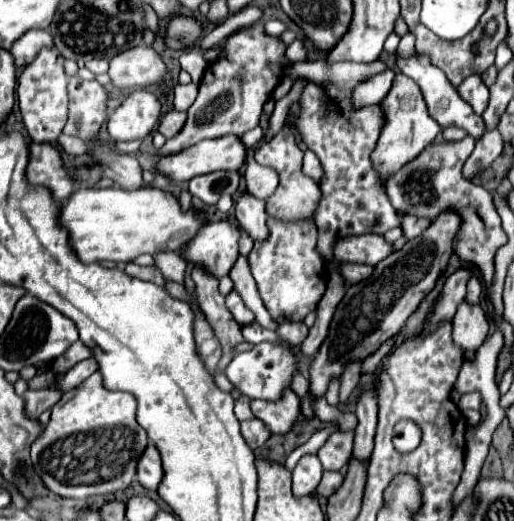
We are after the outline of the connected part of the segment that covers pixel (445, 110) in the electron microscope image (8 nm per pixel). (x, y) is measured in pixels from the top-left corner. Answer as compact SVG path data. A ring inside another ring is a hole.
M415 54L415 56L407 58L407 60L405 60L405 58L397 58L397 66L401 68L401 72L403 72L405 76L413 78L413 80L419 84L419 88L421 88L421 92L423 92L423 96L425 96L429 114L441 124L442 129L445 128L445 126L455 124L455 126L467 130L467 134L473 136L473 138L477 138L477 140L483 136L485 124L481 124L481 118L473 112L473 108L469 108L469 104L467 104L465 100L461 100L457 88L447 80L447 76L445 76L437 66L433 66L433 64L429 62L427 56Z

